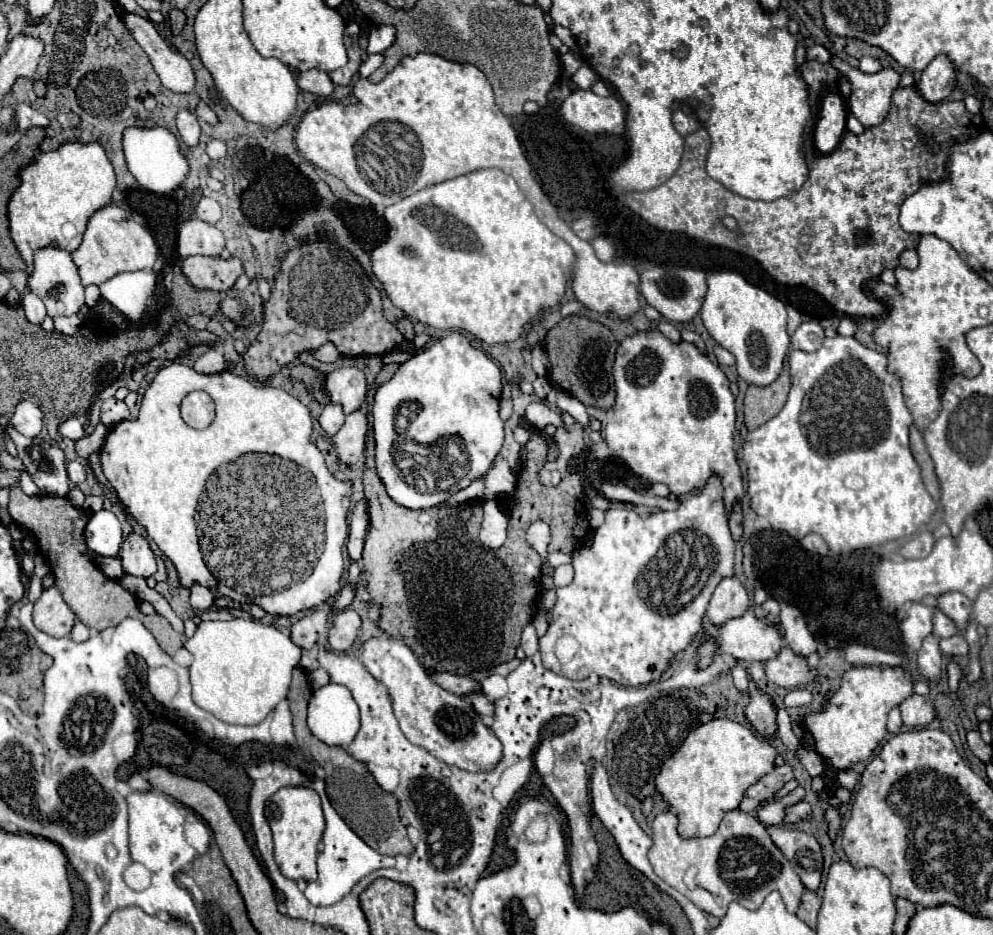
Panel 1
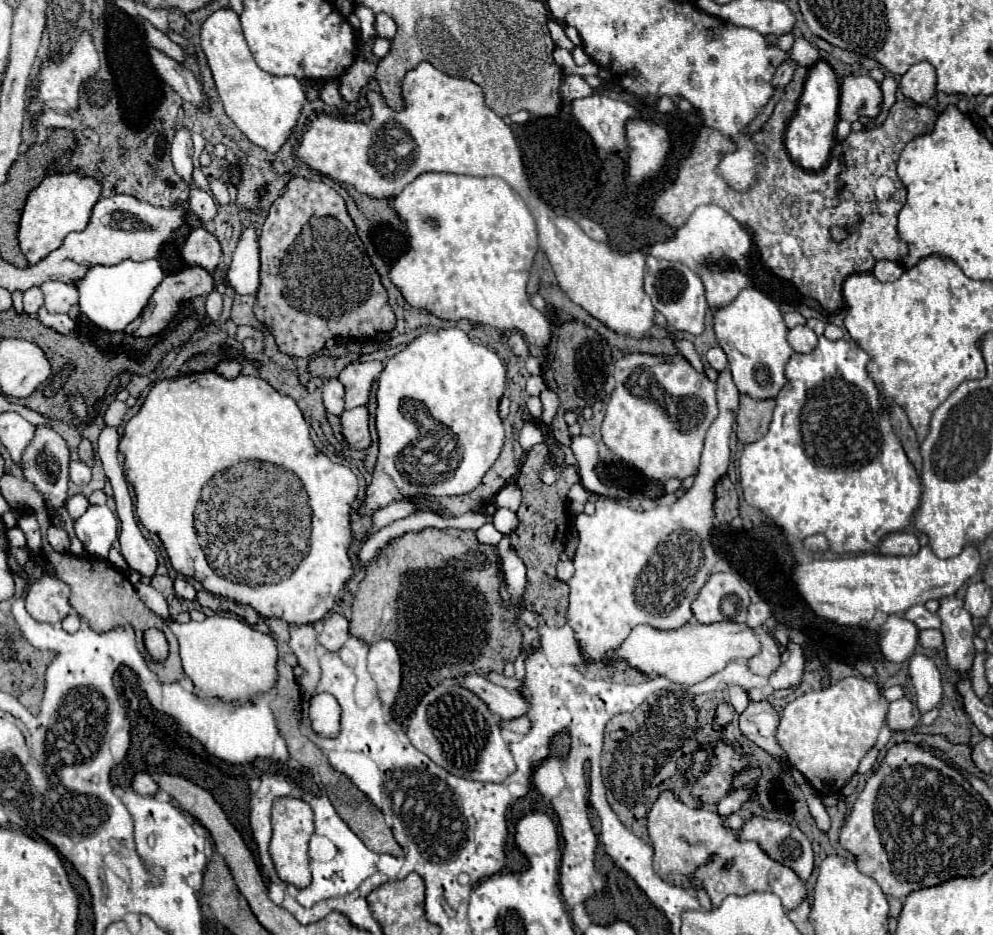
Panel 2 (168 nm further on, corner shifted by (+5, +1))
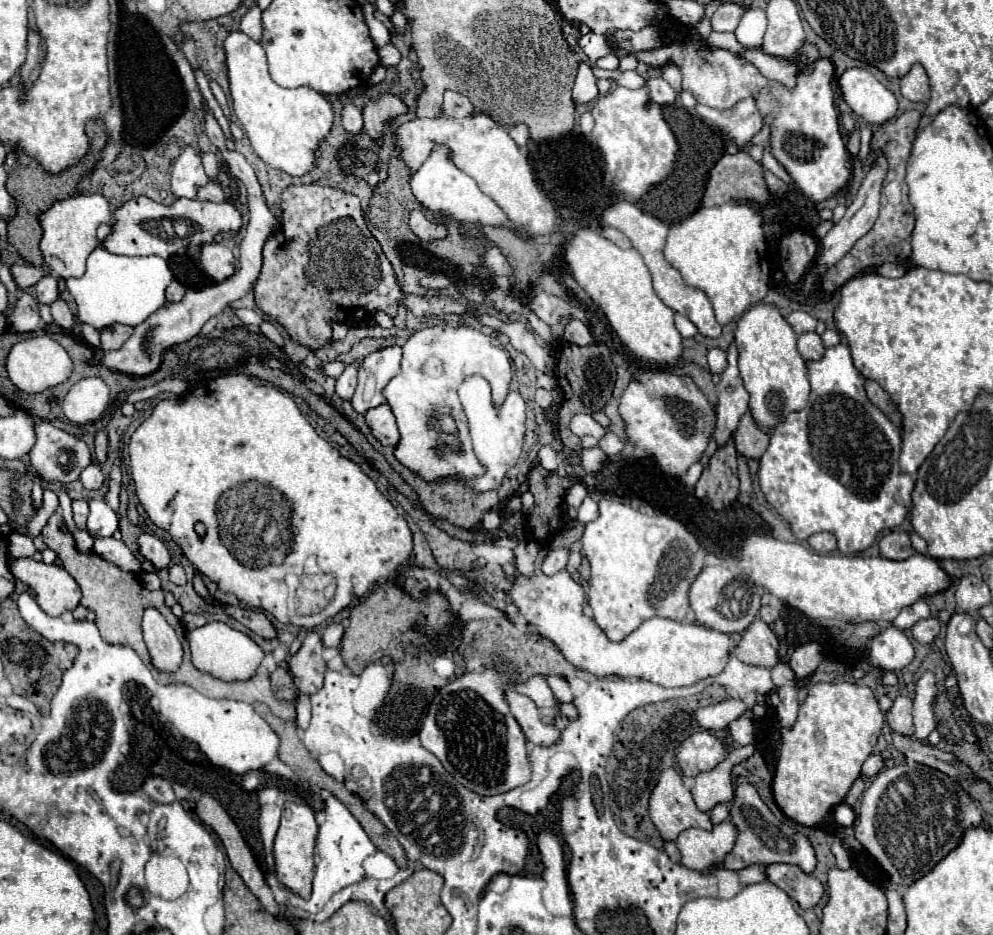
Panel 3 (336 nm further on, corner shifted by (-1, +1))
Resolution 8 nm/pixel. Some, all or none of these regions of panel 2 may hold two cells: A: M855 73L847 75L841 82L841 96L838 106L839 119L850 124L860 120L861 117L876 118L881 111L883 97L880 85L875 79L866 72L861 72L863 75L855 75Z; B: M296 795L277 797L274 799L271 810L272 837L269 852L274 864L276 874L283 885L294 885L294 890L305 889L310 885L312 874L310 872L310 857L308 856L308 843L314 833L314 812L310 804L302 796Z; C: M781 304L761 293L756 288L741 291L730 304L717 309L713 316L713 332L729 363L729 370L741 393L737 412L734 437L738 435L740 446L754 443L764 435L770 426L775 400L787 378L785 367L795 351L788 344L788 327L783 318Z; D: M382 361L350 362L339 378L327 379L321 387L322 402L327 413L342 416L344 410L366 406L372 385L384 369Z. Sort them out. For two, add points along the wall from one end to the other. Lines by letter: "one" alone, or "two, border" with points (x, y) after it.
A: one
B: one
C: two, border (741, 395), (748, 394), (753, 398), (771, 398), (774, 400)
D: two, border (339, 378), (338, 380), (343, 385), (344, 390), (345, 409)

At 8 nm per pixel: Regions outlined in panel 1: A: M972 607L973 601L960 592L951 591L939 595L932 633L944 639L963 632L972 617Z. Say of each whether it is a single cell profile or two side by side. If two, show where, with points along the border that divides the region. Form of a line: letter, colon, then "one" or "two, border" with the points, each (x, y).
A: two, border (938, 611), (942, 611), (949, 617), (961, 631)

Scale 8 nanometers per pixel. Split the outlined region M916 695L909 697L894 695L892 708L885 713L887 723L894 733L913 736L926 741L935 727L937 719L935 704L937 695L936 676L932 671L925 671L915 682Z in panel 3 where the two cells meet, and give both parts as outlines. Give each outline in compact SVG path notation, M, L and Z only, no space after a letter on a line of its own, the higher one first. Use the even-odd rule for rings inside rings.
M925 671L915 682L916 695L913 693L913 723L915 733L913 737L926 741L935 727L937 719L935 704L937 695L936 676L932 671Z
M900 695L893 697L892 708L885 713L887 723L894 733L905 736L913 736L915 727L913 723L913 697Z

